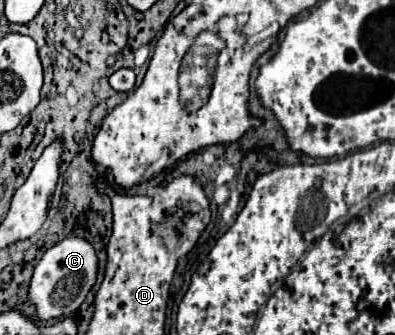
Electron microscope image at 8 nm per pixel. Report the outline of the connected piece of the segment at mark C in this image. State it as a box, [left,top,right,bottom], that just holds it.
[28,237,98,319]

